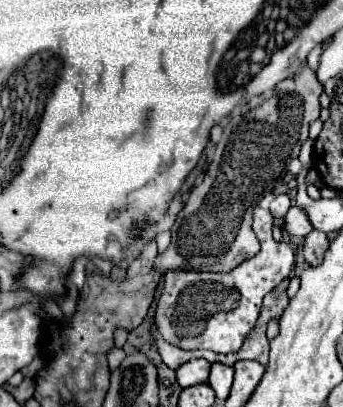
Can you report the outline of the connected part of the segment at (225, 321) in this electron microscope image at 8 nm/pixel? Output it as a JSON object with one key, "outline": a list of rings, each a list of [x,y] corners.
{"outline":[[[254,209],[254,233],[262,245],[260,253],[240,263],[230,273],[202,273],[202,271],[166,271],[164,291],[156,309],[156,327],[160,335],[182,349],[210,349],[214,353],[236,353],[248,333],[254,329],[262,299],[282,279],[290,275],[294,265],[294,251],[288,243],[278,243],[272,237],[272,213],[268,209]]]}

